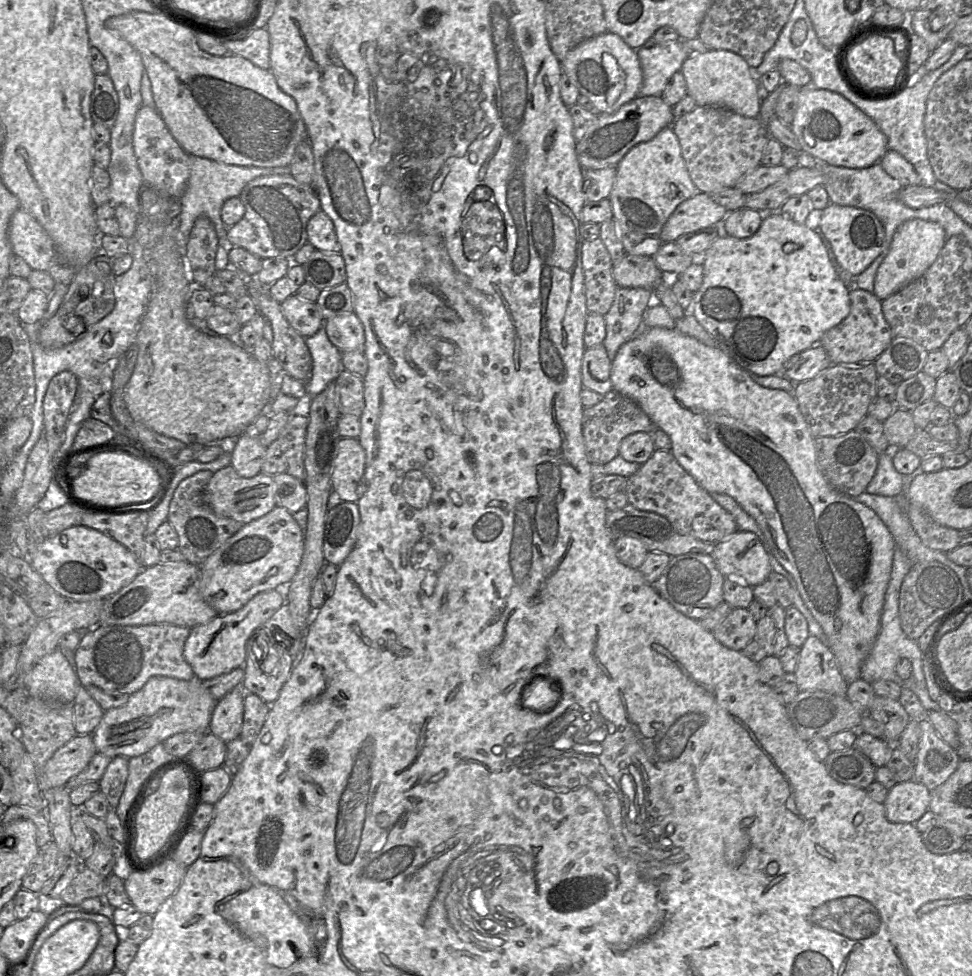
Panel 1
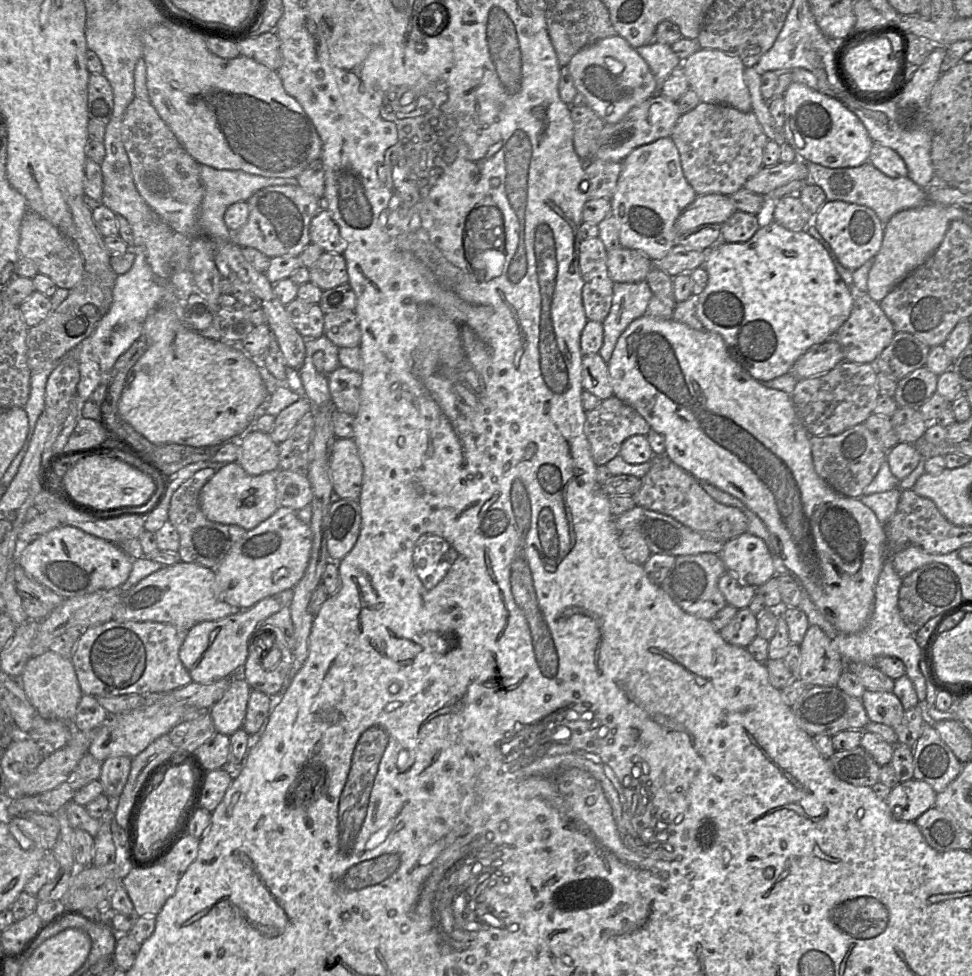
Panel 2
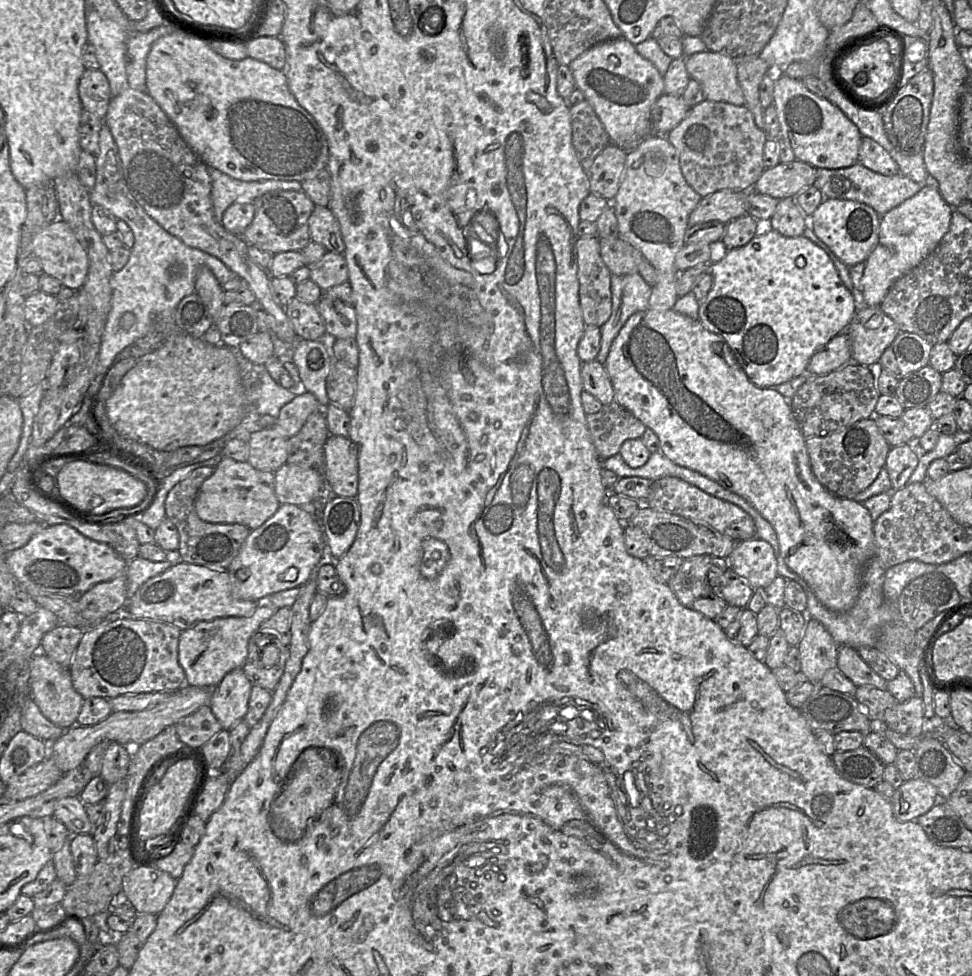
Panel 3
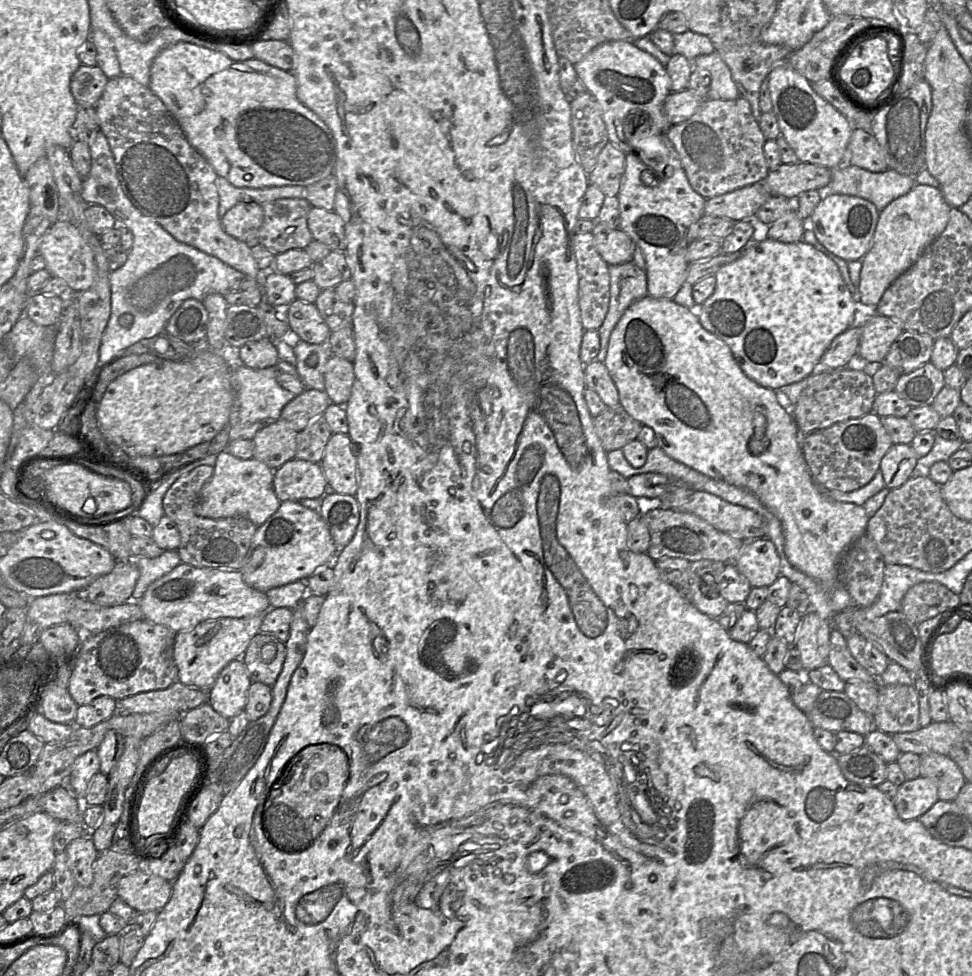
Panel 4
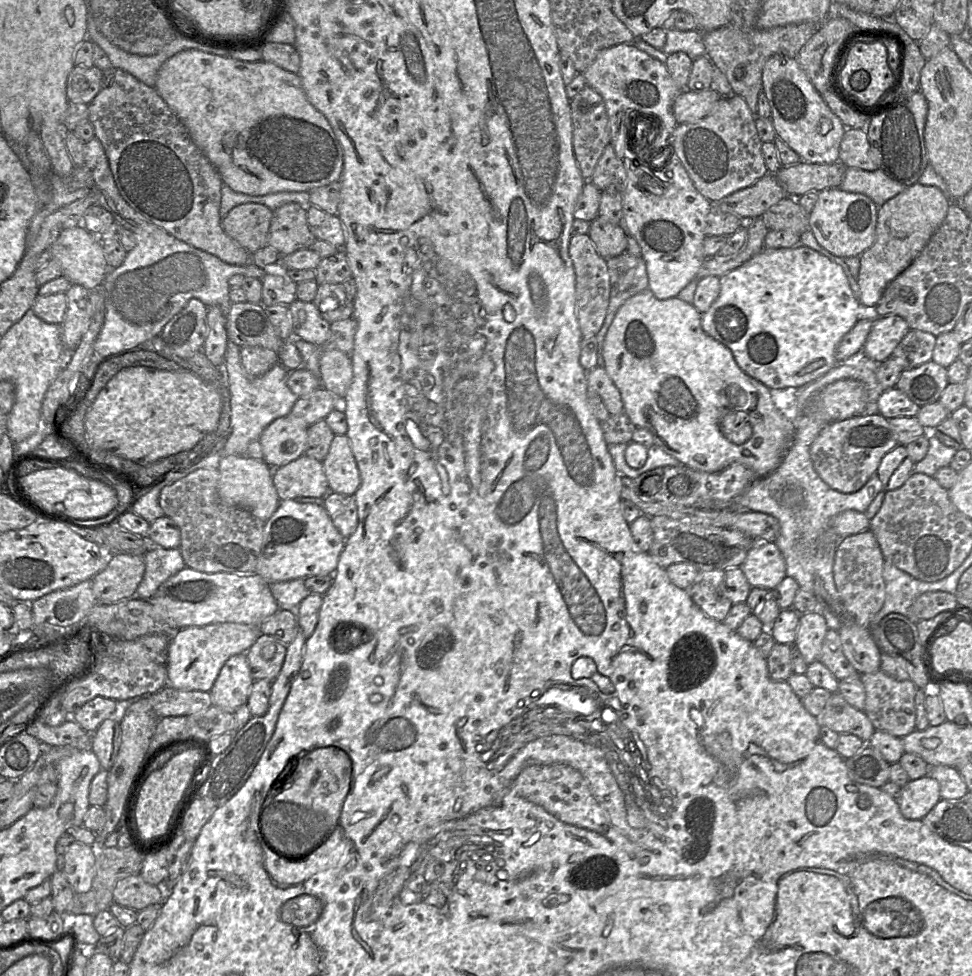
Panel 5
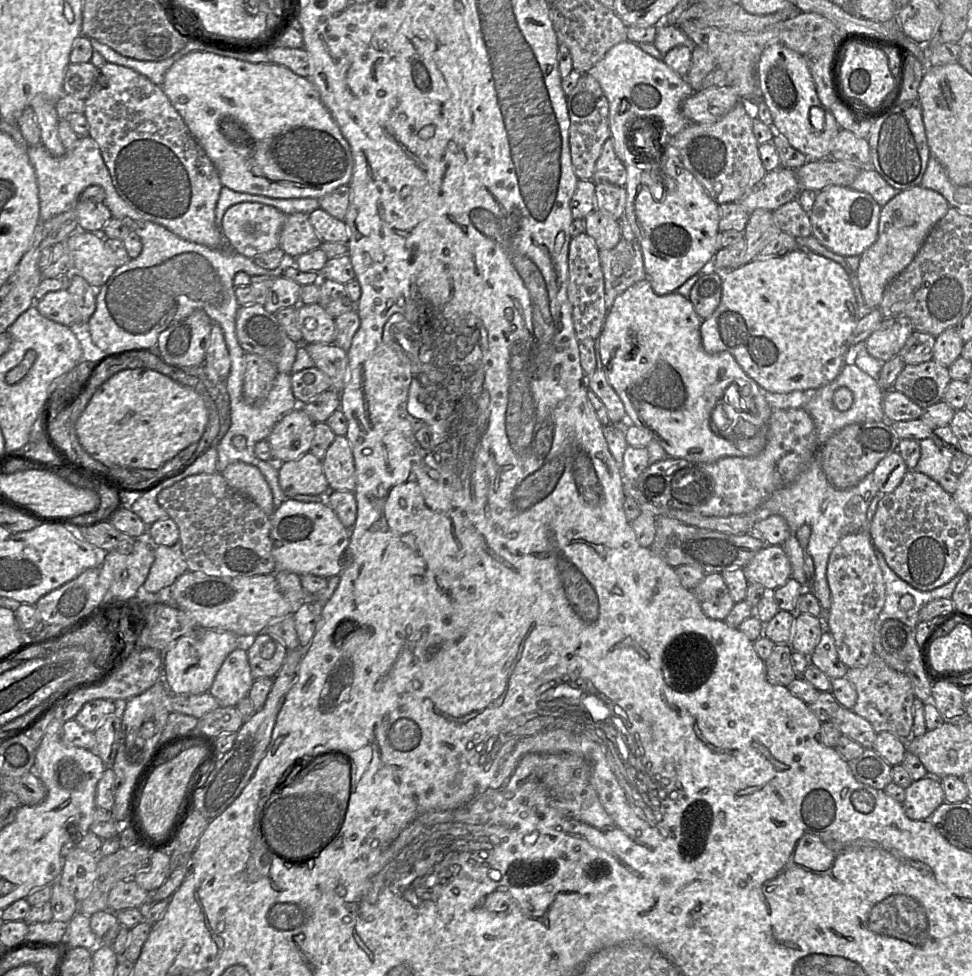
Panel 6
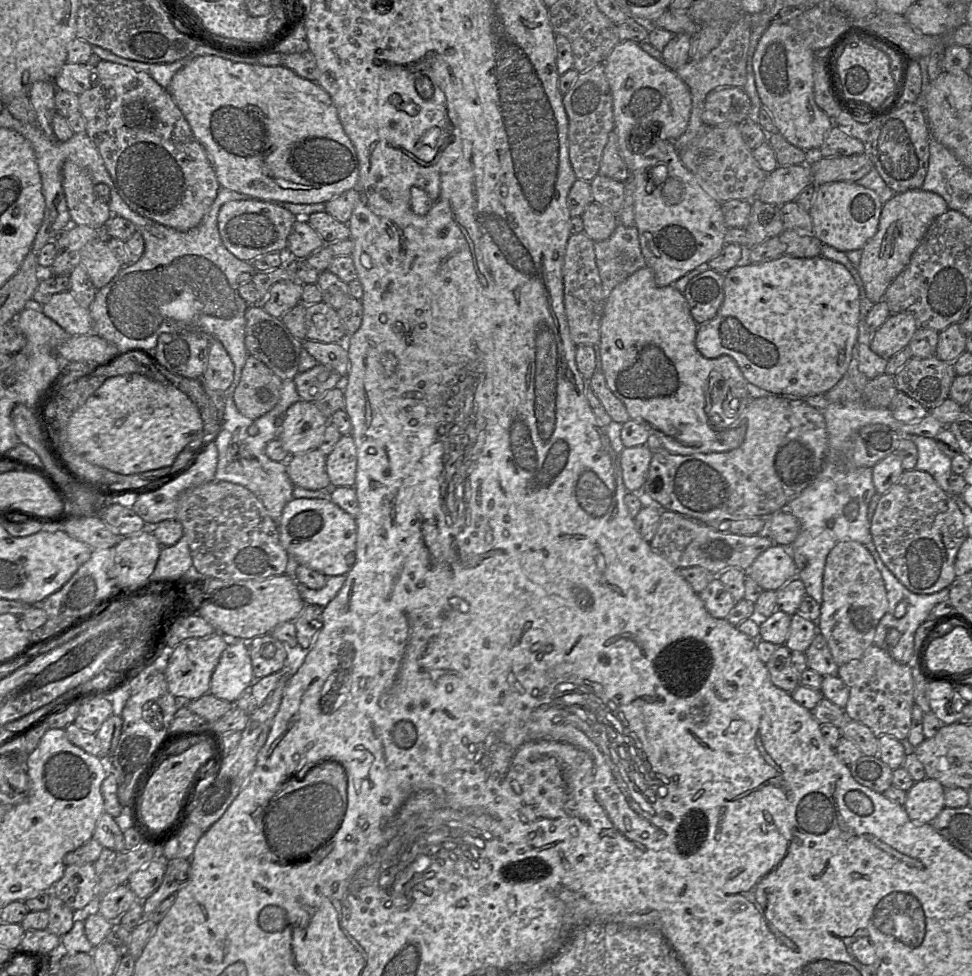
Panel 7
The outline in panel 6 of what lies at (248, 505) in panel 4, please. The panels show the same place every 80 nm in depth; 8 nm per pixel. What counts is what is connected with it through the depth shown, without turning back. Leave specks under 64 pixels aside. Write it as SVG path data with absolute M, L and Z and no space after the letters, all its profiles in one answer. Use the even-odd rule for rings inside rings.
M235 461L230 463L221 474L232 490L252 500L269 517L275 511L272 491L256 466Z

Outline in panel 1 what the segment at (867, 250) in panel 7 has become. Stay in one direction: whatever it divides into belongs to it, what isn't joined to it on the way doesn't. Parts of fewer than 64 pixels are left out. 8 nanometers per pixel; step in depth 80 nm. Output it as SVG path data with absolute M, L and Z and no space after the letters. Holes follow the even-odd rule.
M911 219L901 224L895 231L887 256L876 272L873 294L883 301L920 278L935 262L946 240L944 229L935 222Z

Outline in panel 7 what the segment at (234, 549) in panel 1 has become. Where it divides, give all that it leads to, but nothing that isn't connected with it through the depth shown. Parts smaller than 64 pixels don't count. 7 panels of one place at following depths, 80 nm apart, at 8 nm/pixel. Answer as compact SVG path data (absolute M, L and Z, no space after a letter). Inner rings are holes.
M292 499L282 511L278 532L289 556L326 576L347 575L356 562L356 519L331 499Z

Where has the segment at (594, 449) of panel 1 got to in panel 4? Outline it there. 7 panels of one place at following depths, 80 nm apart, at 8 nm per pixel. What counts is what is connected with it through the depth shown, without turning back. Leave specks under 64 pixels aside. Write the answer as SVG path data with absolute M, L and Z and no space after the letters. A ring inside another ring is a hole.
M621 405L606 407L593 418L595 432L606 453L622 449L627 443L637 439L642 424L631 417Z

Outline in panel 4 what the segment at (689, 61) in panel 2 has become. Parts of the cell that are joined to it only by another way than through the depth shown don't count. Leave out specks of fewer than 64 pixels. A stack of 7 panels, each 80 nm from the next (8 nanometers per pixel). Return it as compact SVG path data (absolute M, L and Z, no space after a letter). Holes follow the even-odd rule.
M717 51L697 56L690 61L694 68L704 69L710 73L709 99L734 100L740 96L729 67Z

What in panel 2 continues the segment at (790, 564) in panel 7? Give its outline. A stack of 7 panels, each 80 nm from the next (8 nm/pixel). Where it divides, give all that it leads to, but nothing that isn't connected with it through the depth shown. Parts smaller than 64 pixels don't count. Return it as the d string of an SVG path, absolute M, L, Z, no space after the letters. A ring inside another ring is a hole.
M750 533L728 540L717 555L727 571L743 584L757 588L775 576L773 560L765 542Z

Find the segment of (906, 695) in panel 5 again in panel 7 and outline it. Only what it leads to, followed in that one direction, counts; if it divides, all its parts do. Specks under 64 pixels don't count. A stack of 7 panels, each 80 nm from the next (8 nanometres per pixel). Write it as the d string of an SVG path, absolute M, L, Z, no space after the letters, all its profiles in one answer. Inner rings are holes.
M871 645L859 659L839 666L837 676L849 688L849 699L844 707L847 716L872 730L877 736L891 735L906 742L911 728L914 705L912 667L900 664L889 654L888 648Z

